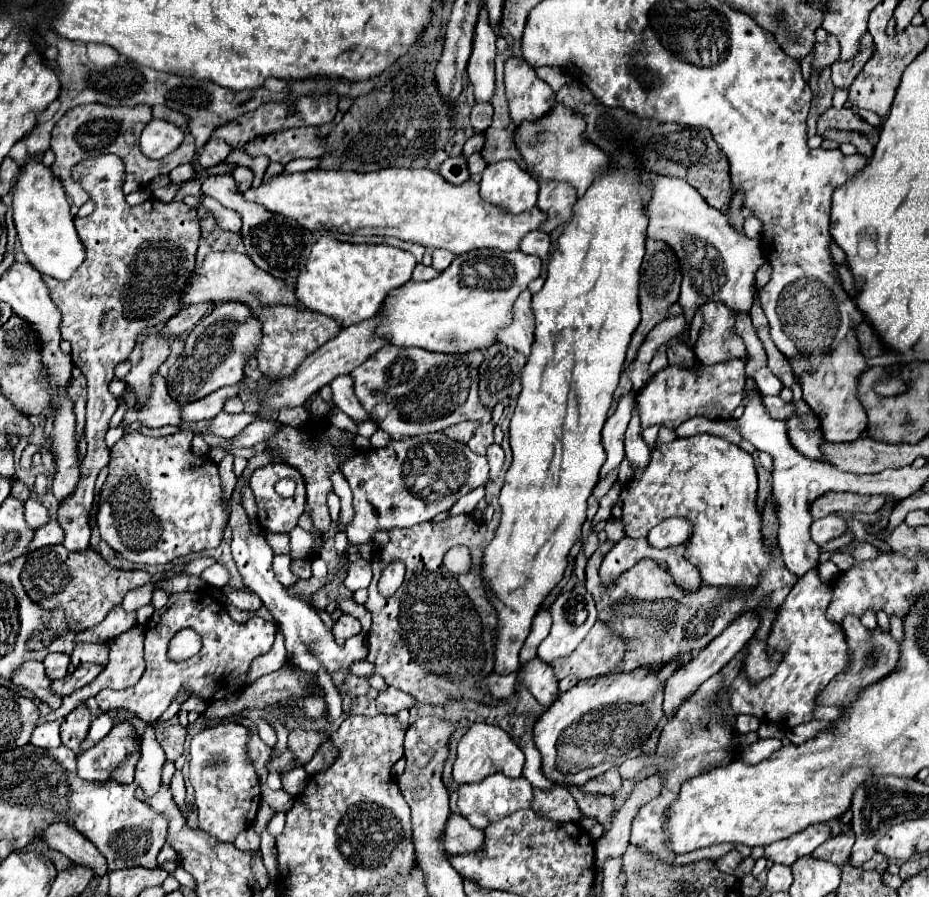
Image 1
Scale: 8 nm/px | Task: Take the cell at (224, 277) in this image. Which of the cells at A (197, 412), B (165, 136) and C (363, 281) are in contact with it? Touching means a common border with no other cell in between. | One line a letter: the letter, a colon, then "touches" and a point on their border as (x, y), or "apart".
A: apart
B: apart
C: touches (298, 297)

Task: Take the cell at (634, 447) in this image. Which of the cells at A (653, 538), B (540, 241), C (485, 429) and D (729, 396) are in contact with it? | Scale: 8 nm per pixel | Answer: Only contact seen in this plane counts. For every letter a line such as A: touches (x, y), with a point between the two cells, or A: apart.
A: apart
B: apart
C: apart
D: touches (639, 414)

